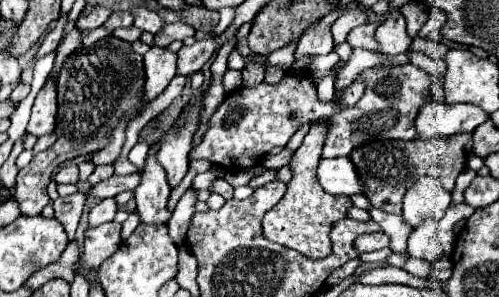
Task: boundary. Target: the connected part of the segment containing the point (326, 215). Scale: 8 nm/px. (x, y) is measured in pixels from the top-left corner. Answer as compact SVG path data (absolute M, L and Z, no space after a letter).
M315 123L309 133L303 139L303 145L293 153L289 169L291 169L291 181L287 183L287 191L283 199L265 213L263 217L263 235L265 239L285 245L289 249L299 251L307 259L325 259L331 255L331 229L337 221L347 217L347 211L353 207L349 197L341 195L327 195L317 179L317 165L321 159L319 149L323 147L323 135L327 125Z

